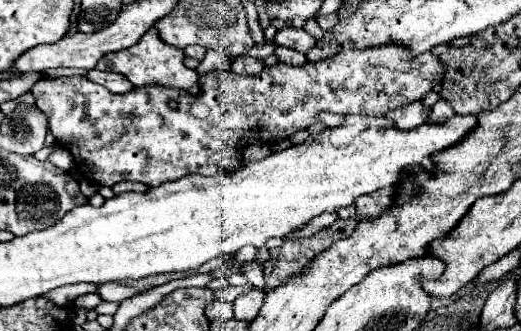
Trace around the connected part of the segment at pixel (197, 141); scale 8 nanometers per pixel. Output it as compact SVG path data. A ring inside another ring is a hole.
M381 45L381 47L371 47L371 49L349 49L349 51L343 51L343 53L337 53L335 57L329 57L329 59L323 59L323 61L317 61L317 63L305 63L301 67L291 67L291 65L285 65L285 63L277 63L273 67L265 67L261 71L261 75L237 75L233 71L209 71L205 75L199 75L199 93L197 95L191 95L189 91L181 91L181 89L171 89L171 87L163 87L163 85L149 85L149 87L135 87L123 95L115 95L111 91L107 91L105 87L99 87L97 83L89 81L87 77L63 77L63 79L41 79L33 85L31 93L35 95L37 99L37 105L39 109L47 115L49 119L49 129L55 137L55 141L59 141L61 147L69 149L73 159L75 159L75 167L77 171L89 179L89 181L95 181L97 185L107 185L107 187L113 187L115 183L119 181L141 181L149 187L155 187L159 183L165 183L165 181L171 181L171 179L181 179L183 175L189 175L189 173L201 173L201 175L219 175L223 171L233 171L233 169L239 169L243 165L243 151L247 147L247 143L251 139L285 139L289 135L293 135L295 131L299 129L307 129L309 125L317 123L319 121L319 113L321 111L329 111L329 113L341 113L341 115L357 115L357 113L365 113L365 115L385 115L387 111L393 111L395 107L401 107L401 105L409 105L413 103L415 99L423 99L435 83L441 83L443 81L443 75L445 75L445 65L441 63L441 59L437 55L433 55L431 51L423 53L423 55L413 55L409 47L405 45Z

